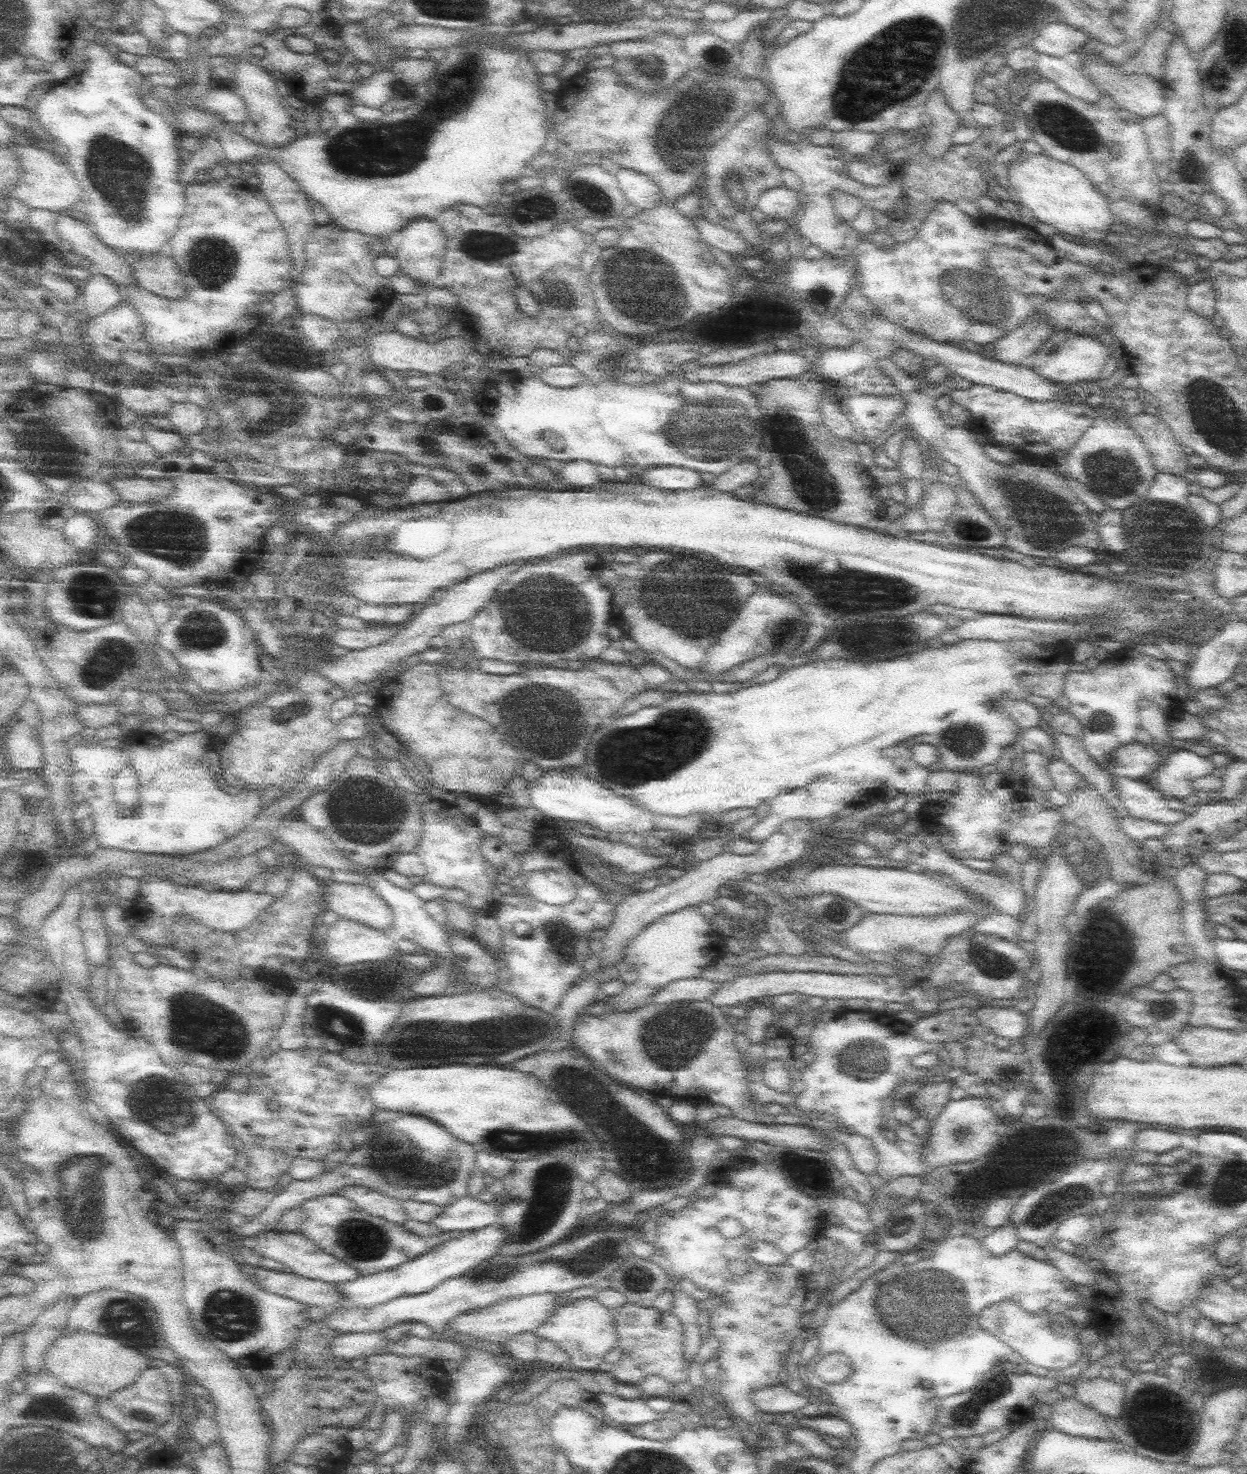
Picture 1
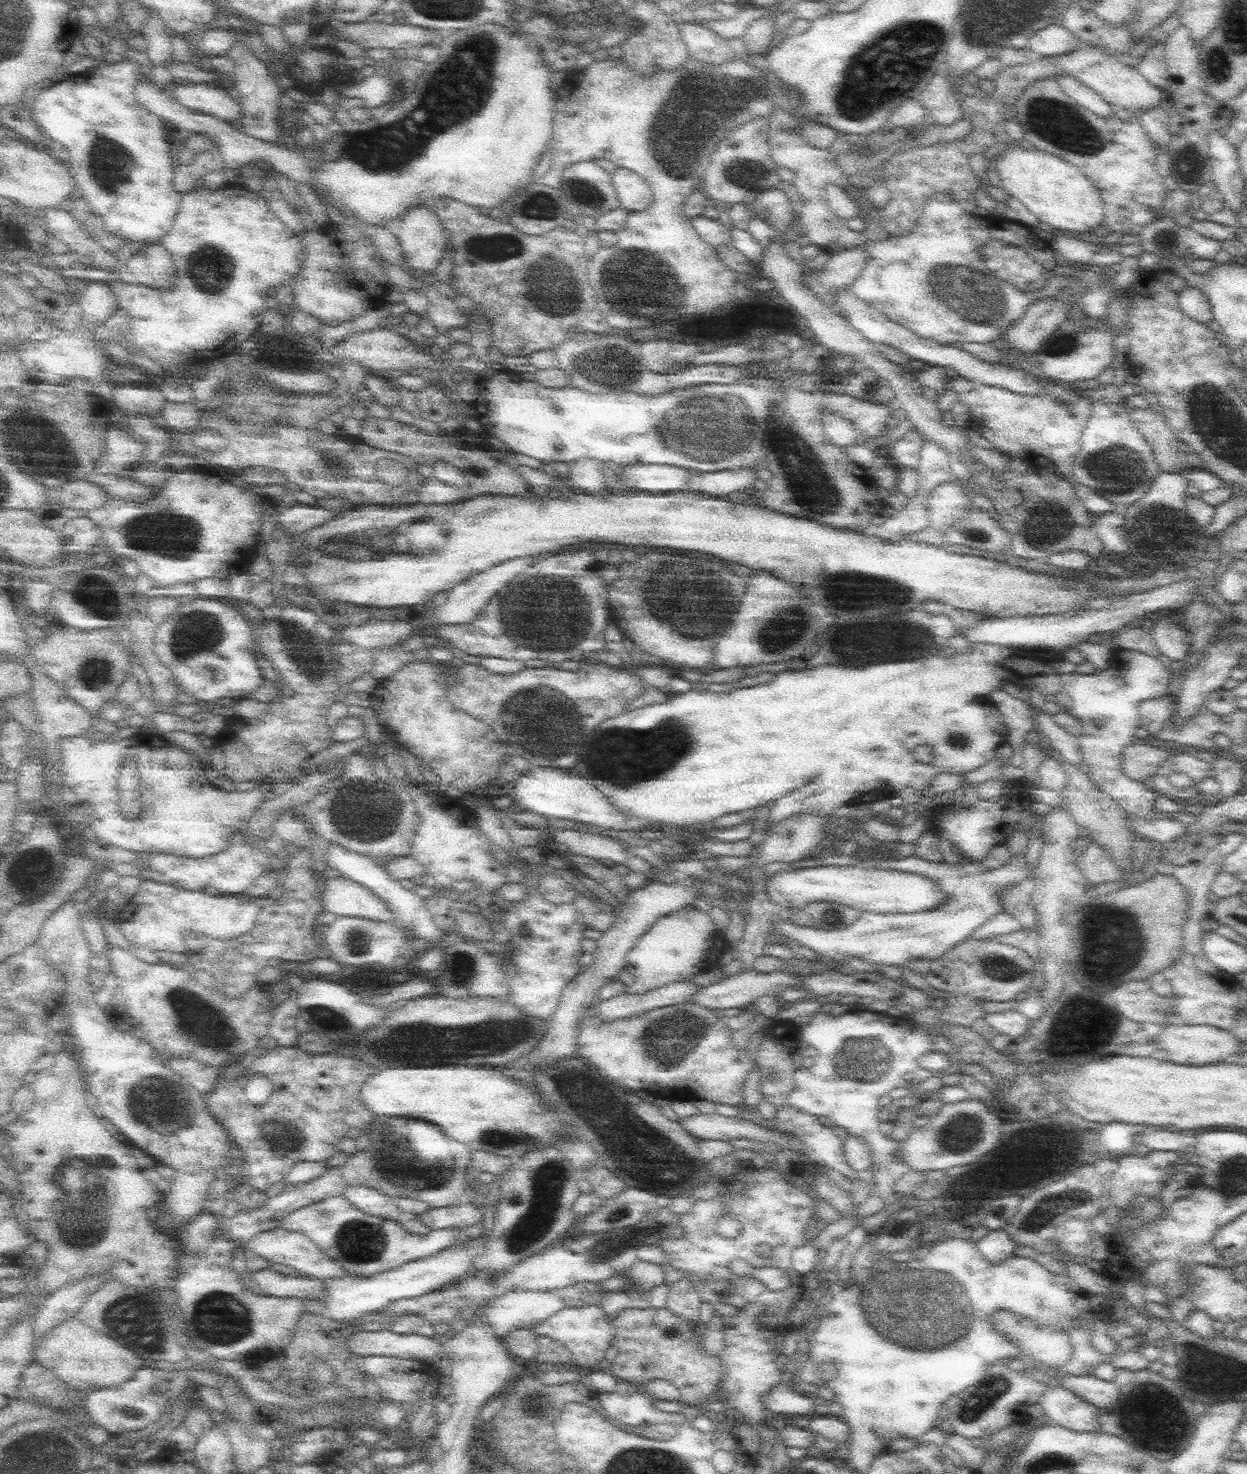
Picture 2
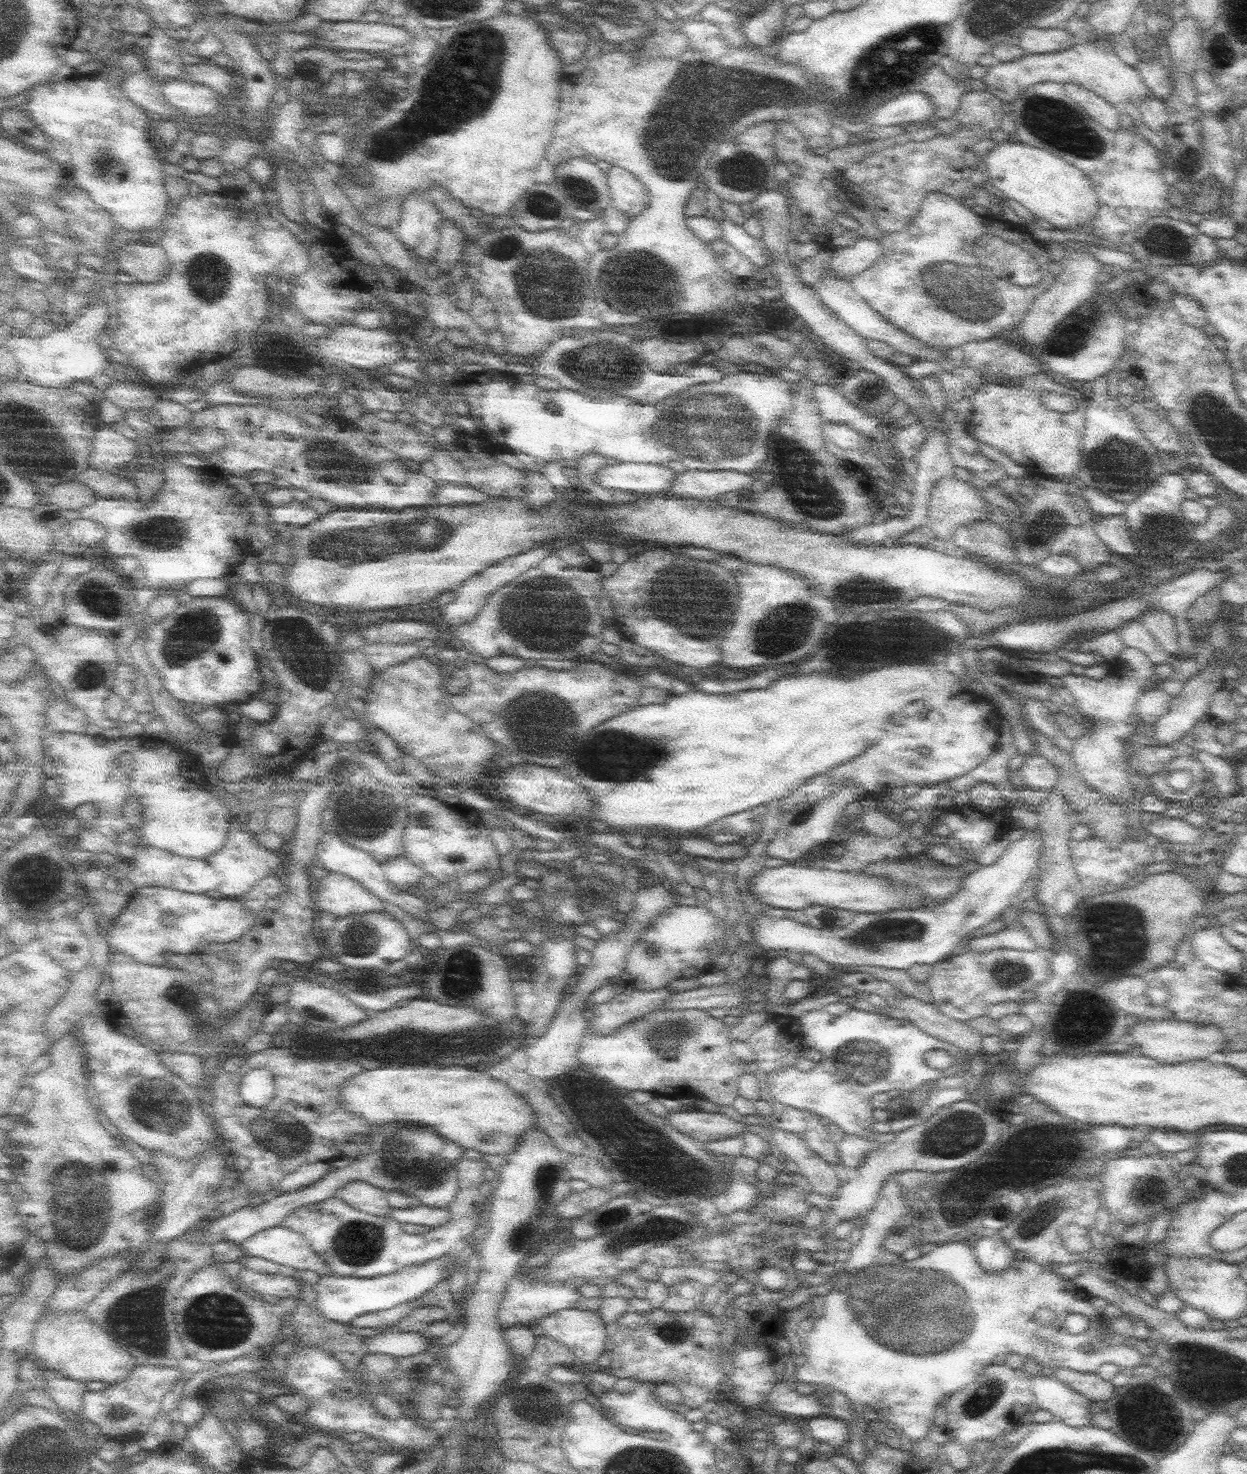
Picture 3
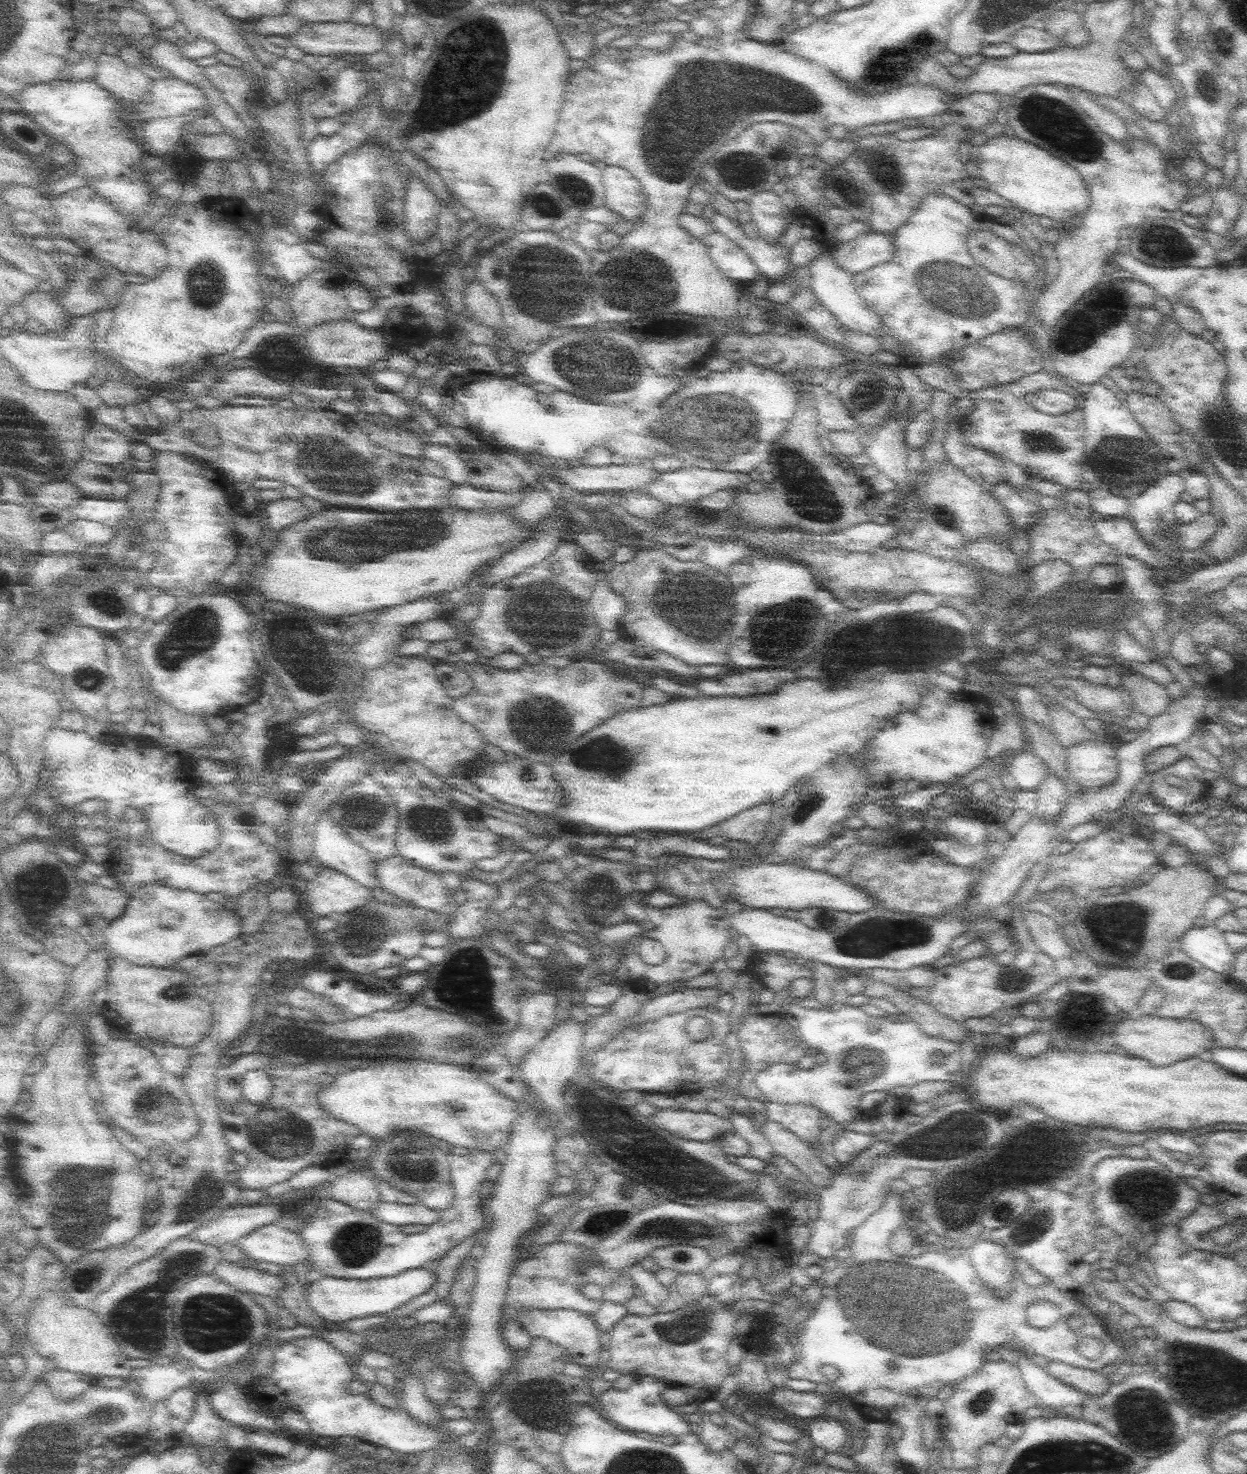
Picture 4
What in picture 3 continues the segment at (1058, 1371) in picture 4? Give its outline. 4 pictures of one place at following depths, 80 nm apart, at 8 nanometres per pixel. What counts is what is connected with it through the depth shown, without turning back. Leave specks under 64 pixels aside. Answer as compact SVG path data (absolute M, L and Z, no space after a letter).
M1054 1368L1056 1378L1083 1394L1091 1402L1108 1402L1115 1393L1112 1381L1104 1380L1097 1372L1079 1373L1069 1368Z

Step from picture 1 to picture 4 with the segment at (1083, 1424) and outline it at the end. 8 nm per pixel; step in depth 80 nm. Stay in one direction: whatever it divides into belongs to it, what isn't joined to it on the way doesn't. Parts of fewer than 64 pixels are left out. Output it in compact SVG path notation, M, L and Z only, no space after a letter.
M1014 1346L1018 1353L1019 1367L1026 1386L1036 1395L1043 1406L1056 1408L1065 1412L1072 1420L1080 1420L1085 1393L1052 1376L1046 1368L1038 1365L1037 1359L1029 1359L1020 1348Z

